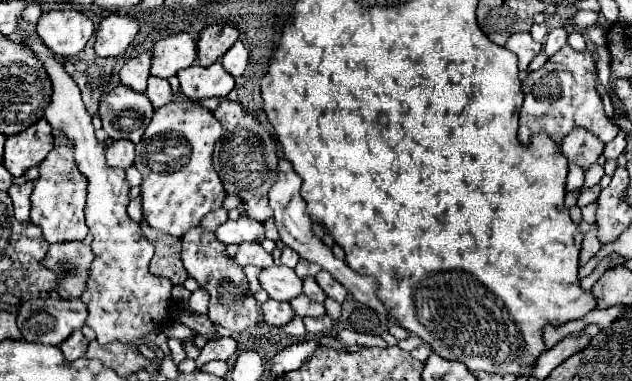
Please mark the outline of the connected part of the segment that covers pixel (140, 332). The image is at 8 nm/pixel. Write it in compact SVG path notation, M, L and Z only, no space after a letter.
M20 19L18 29L26 29L30 33L30 39L26 39L26 45L34 51L34 55L42 61L46 67L50 79L52 79L52 103L46 109L44 117L54 129L60 129L62 133L68 135L68 139L74 145L74 159L78 163L78 169L86 175L88 179L88 203L86 203L86 225L92 233L92 251L94 251L94 261L88 271L88 281L86 289L82 293L82 301L88 307L88 319L86 325L96 331L96 341L98 343L126 343L136 349L140 349L142 337L148 335L150 331L162 329L164 325L172 323L172 309L174 309L174 299L172 299L172 283L170 279L164 277L154 277L148 271L148 263L154 255L154 245L144 239L140 225L134 223L128 213L126 205L128 201L128 181L124 177L122 169L114 169L106 165L104 159L104 147L98 143L94 137L94 127L92 127L92 115L86 111L82 99L80 99L80 89L72 81L72 77L64 71L62 63L54 59L54 55L42 45L42 41L36 35L36 25L26 23Z

